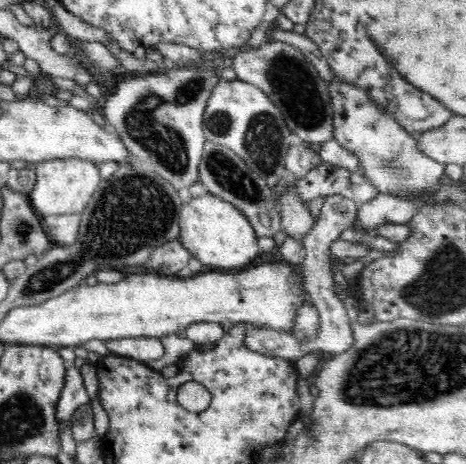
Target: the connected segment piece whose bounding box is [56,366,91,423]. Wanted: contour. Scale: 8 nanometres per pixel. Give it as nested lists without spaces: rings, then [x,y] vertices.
[[[72,366],[68,368],[68,376],[64,376],[64,388],[56,404],[56,419],[67,423],[74,412],[86,402],[91,401],[84,387],[84,378],[82,378],[80,368]]]

